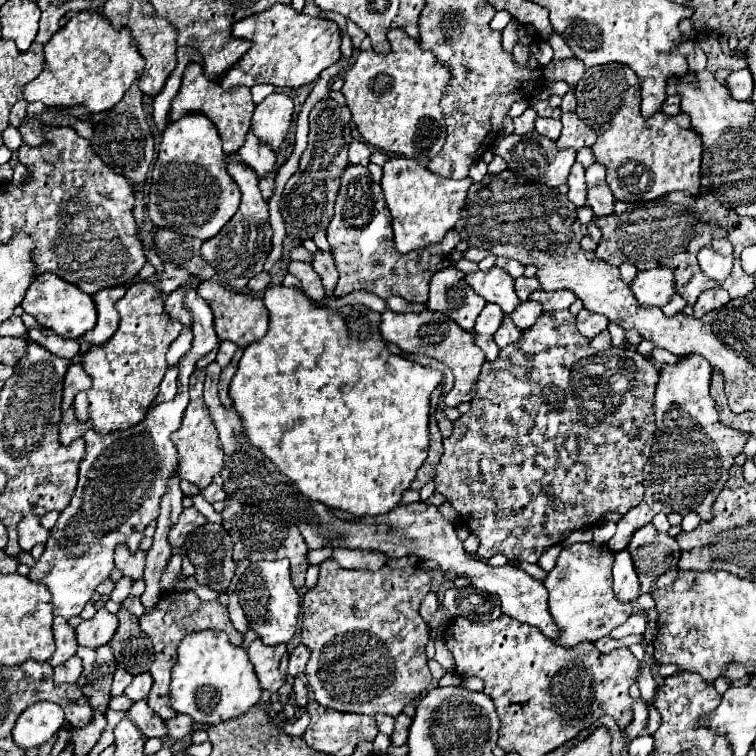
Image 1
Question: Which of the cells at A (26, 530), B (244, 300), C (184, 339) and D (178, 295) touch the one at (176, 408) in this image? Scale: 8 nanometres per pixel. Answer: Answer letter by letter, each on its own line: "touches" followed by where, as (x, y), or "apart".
A: touches (48, 537)
B: touches (211, 311)
C: touches (190, 345)
D: touches (183, 298)

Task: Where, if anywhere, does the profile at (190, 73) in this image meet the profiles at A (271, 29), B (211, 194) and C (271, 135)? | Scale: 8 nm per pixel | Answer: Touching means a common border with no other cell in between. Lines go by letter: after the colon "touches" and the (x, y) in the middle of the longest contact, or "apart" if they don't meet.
A: touches (231, 87)
B: touches (213, 125)
C: touches (251, 117)

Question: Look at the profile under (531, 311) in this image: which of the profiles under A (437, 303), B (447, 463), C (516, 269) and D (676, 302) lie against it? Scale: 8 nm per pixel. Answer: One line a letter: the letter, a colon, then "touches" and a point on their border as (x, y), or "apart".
A: apart
B: touches (533, 324)
C: apart
D: apart

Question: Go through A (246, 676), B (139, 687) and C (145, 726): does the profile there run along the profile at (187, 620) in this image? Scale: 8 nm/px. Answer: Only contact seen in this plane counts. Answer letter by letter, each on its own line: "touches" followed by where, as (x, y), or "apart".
A: touches (175, 656)
B: touches (152, 684)
C: touches (153, 710)

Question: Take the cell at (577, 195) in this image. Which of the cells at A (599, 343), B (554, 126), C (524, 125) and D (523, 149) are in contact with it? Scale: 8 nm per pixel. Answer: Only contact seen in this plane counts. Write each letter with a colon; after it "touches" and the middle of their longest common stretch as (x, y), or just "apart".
A: apart
B: apart
C: apart
D: touches (569, 171)

